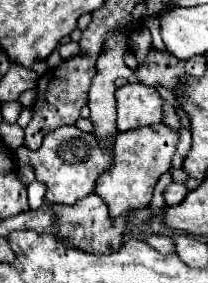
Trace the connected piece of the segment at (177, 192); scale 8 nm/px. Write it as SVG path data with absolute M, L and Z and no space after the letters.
M171 182L171 184L165 188L163 196L165 196L165 204L167 204L167 206L177 206L177 204L187 196L187 188L185 188L183 184Z

